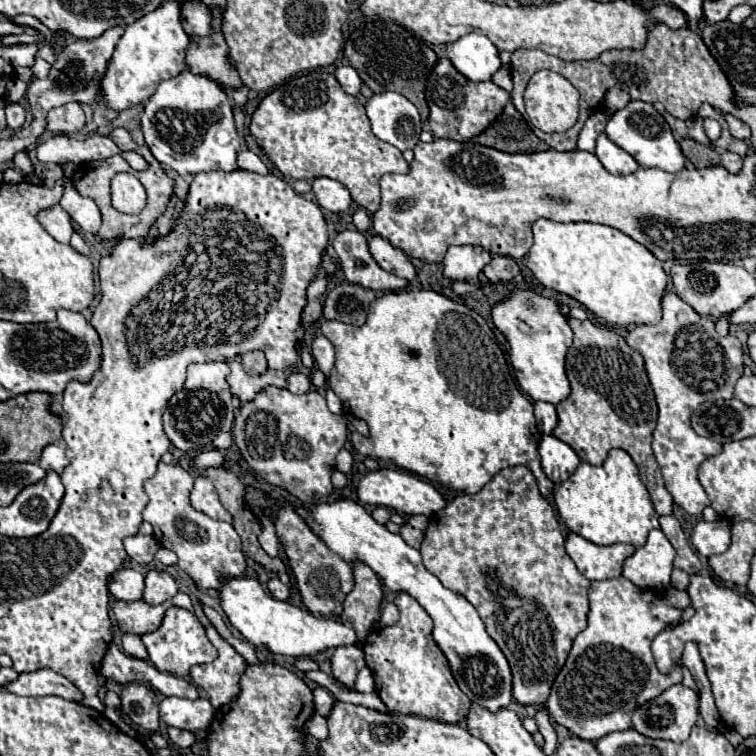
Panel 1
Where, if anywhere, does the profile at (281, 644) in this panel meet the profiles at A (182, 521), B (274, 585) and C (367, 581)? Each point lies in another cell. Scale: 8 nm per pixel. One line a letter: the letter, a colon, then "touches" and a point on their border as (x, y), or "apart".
A: touches (235, 577)
B: touches (271, 594)
C: touches (350, 627)

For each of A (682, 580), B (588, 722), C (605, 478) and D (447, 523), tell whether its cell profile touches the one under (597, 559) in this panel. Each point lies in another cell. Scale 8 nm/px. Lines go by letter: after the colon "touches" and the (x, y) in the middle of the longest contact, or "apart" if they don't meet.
A: apart
B: touches (605, 579)
C: touches (600, 544)
D: touches (574, 561)

